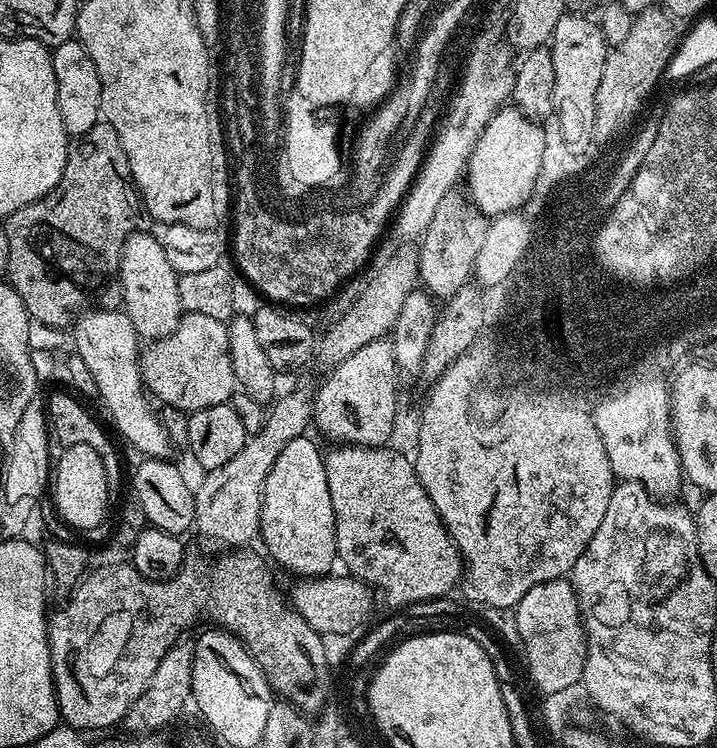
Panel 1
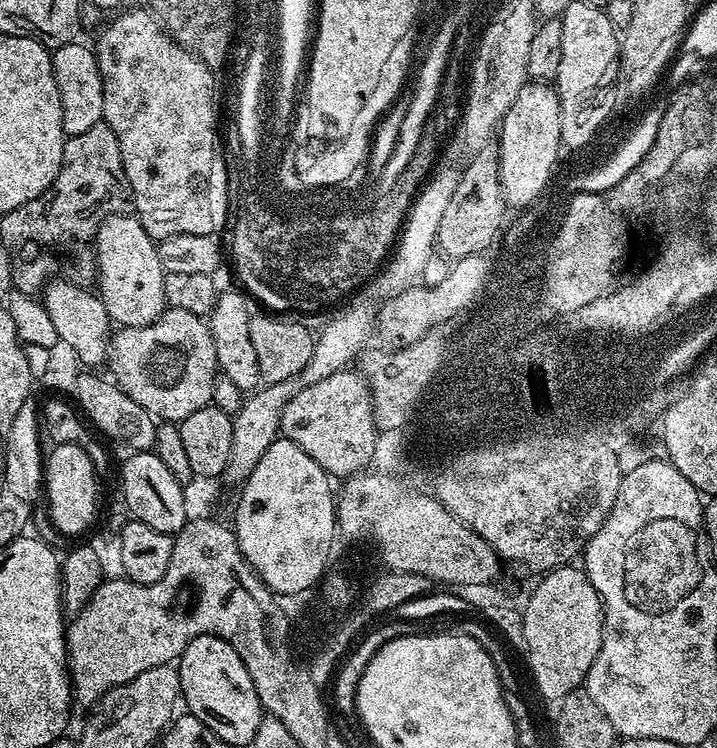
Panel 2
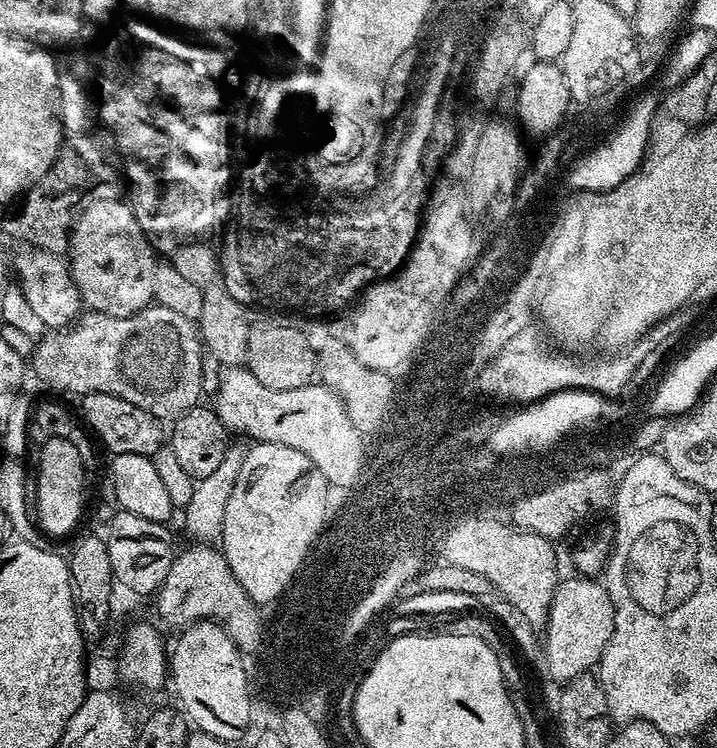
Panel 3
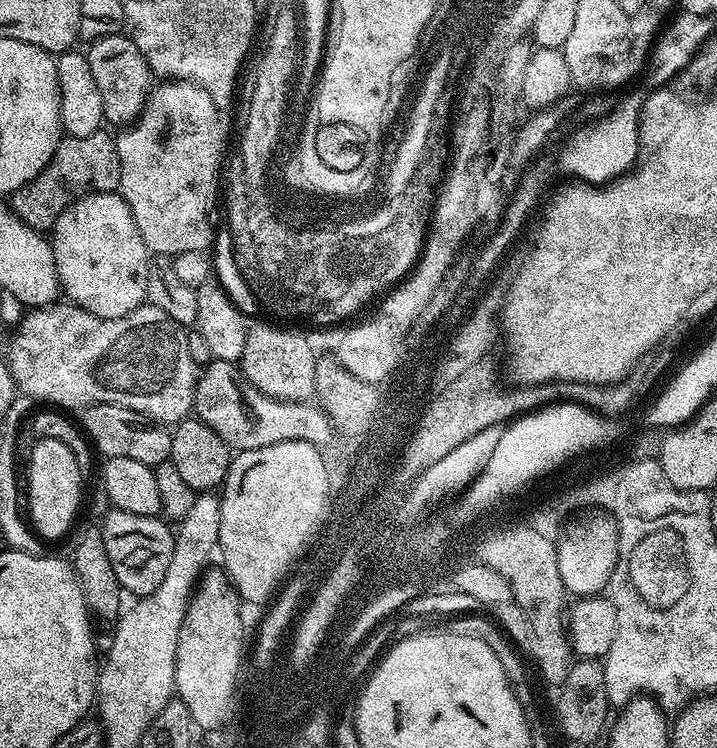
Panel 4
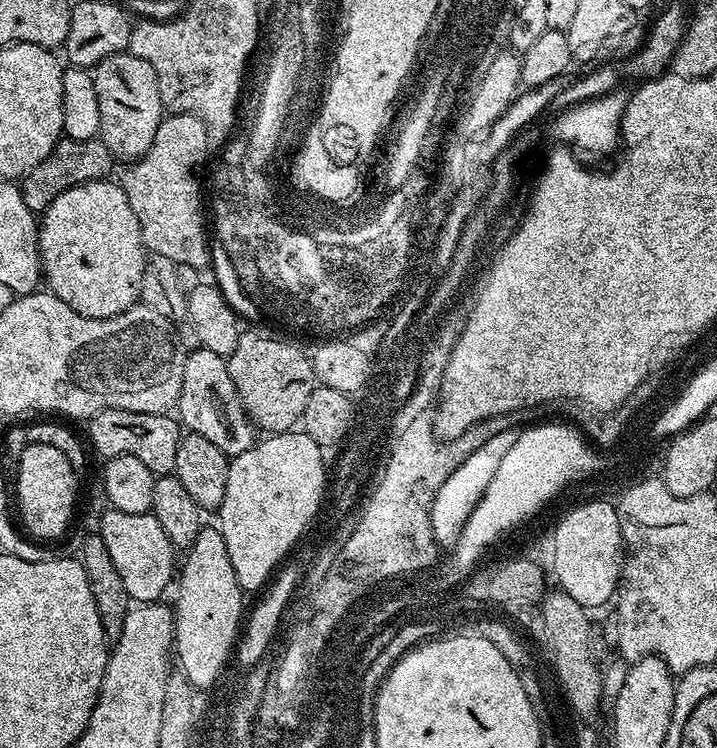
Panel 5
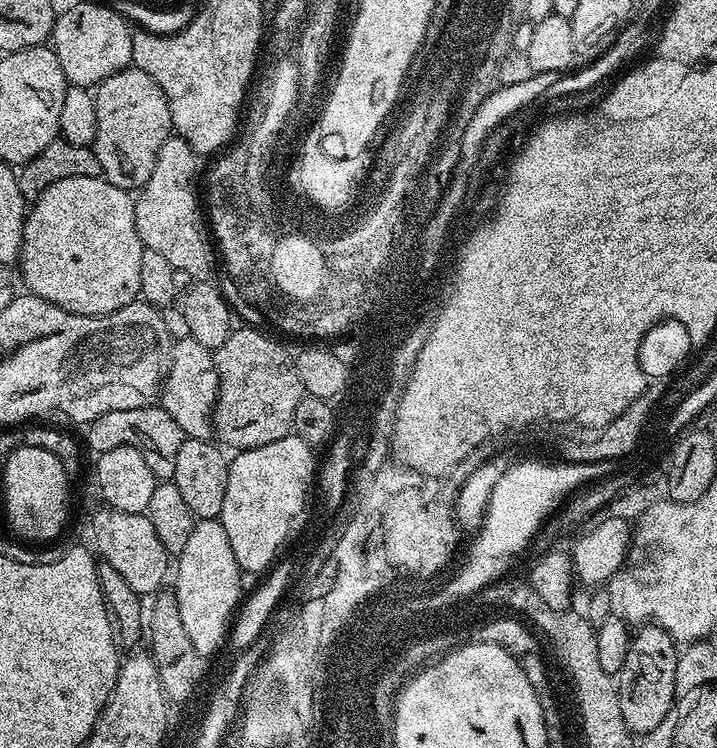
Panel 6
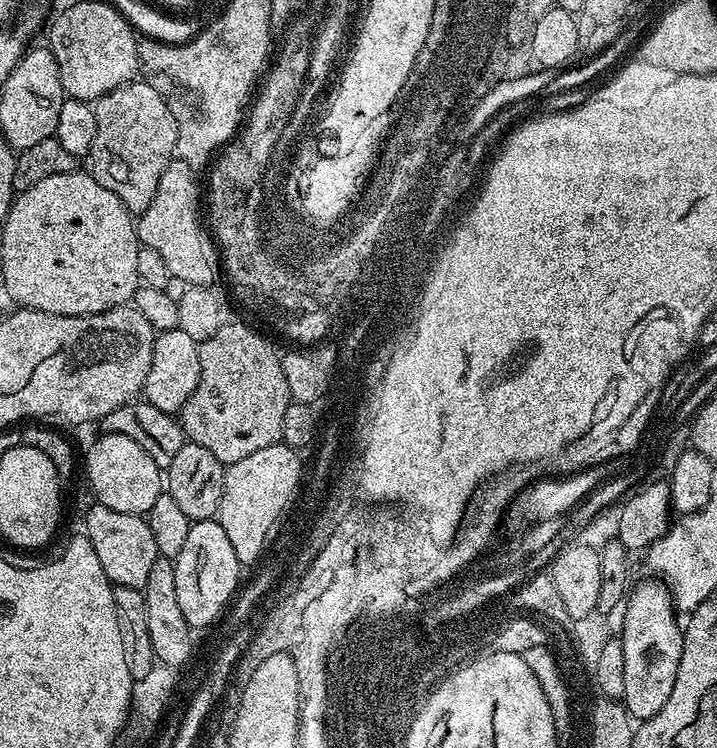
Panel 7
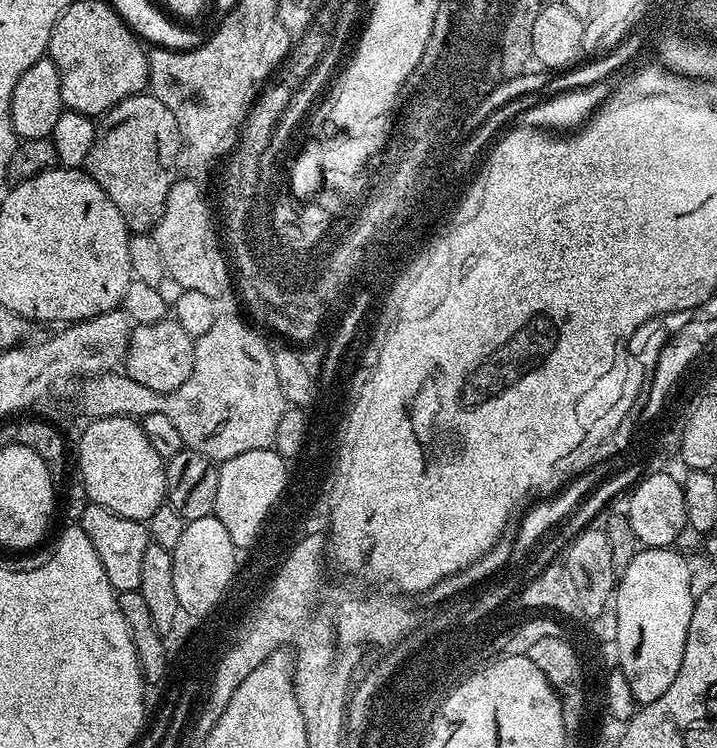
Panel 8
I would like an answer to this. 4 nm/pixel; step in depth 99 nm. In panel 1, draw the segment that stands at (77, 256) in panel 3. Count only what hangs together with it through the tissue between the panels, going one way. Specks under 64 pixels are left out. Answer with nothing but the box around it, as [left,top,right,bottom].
[120,230,182,342]

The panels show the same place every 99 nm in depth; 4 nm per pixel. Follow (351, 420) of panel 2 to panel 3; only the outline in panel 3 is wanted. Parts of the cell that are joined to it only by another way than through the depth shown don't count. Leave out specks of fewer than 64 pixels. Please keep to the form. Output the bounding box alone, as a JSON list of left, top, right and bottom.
[214,367,366,484]

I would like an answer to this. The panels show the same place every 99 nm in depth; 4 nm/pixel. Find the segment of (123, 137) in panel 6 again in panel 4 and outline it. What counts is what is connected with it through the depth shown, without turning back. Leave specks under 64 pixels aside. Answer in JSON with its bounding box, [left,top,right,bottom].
[86,34,154,128]

